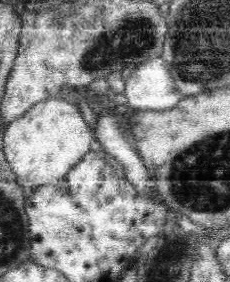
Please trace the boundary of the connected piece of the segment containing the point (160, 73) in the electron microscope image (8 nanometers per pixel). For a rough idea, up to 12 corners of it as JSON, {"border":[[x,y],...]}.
{"border":[[164,56],[125,81],[128,109],[167,110],[183,98]]}

